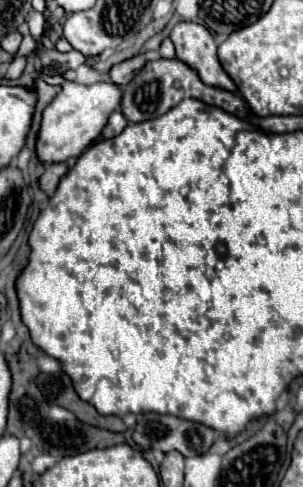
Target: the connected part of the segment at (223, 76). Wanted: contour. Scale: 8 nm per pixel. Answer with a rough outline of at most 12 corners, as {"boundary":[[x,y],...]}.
{"boundary":[[179,22],[171,30],[177,58],[203,84],[237,90],[217,60],[205,26]]}

